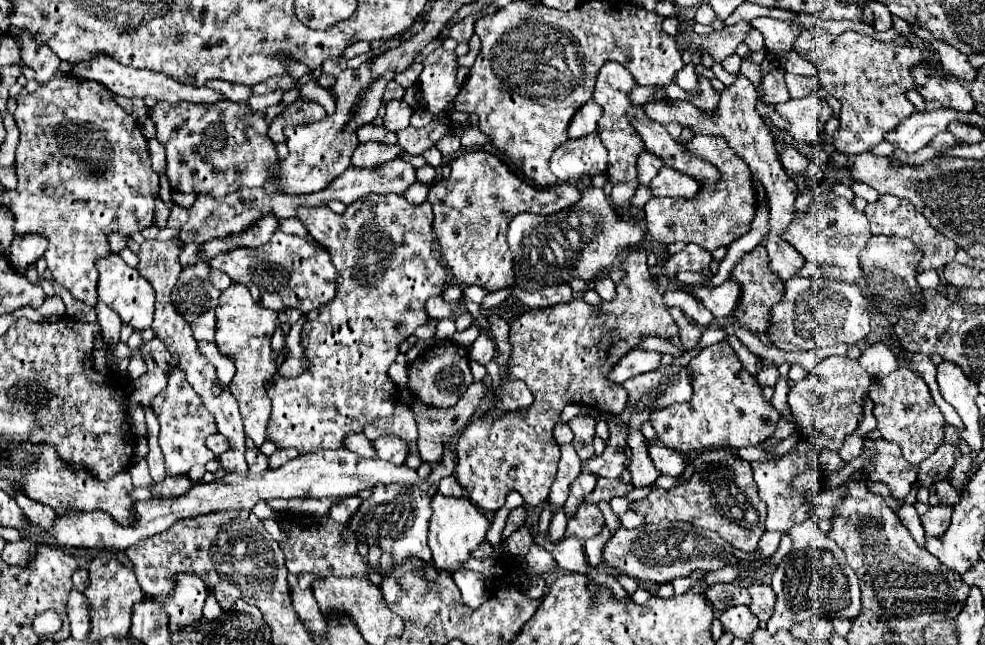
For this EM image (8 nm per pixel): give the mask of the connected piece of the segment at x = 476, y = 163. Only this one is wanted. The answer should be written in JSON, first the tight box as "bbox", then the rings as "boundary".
{"bbox":[427,151,581,293],"boundary":[[[467,151],[451,163],[451,175],[429,187],[427,201],[435,211],[437,251],[449,275],[459,285],[479,285],[489,293],[509,287],[511,251],[507,247],[507,225],[519,213],[531,211],[551,215],[575,205],[581,193],[575,185],[559,183],[551,189],[529,185],[495,153]]]}

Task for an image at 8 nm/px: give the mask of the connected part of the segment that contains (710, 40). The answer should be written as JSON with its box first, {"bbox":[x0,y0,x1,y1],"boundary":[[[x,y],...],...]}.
{"bbox":[677,23,753,61],"boundary":[[[737,23],[737,25],[731,25],[731,27],[723,27],[721,31],[713,31],[711,35],[697,35],[693,31],[679,31],[677,33],[677,41],[679,45],[689,45],[693,49],[705,49],[711,53],[711,57],[715,61],[723,61],[727,59],[729,55],[735,53],[735,49],[747,39],[747,35],[751,33],[753,25],[751,23]]]}

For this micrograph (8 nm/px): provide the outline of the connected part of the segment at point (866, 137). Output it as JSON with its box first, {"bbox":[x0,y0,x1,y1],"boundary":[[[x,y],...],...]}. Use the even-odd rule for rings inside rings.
{"bbox":[793,27,923,155],"boundary":[[[813,27],[801,31],[793,43],[793,51],[817,67],[823,93],[837,97],[841,103],[839,129],[831,135],[837,151],[847,155],[867,153],[883,139],[885,131],[895,129],[895,125],[915,111],[913,103],[907,99],[907,91],[917,89],[911,69],[923,59],[915,43],[909,47],[895,47],[893,43],[881,43],[855,31],[833,37]]]}

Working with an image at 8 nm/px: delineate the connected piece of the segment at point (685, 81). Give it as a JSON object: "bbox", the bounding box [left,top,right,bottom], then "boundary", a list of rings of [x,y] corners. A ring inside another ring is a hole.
{"bbox":[673,63,701,97],"boundary":[[[687,63],[673,79],[675,85],[679,85],[687,95],[691,97],[699,97],[701,95],[701,89],[699,89],[699,77],[695,73],[695,65],[693,63]]]}

